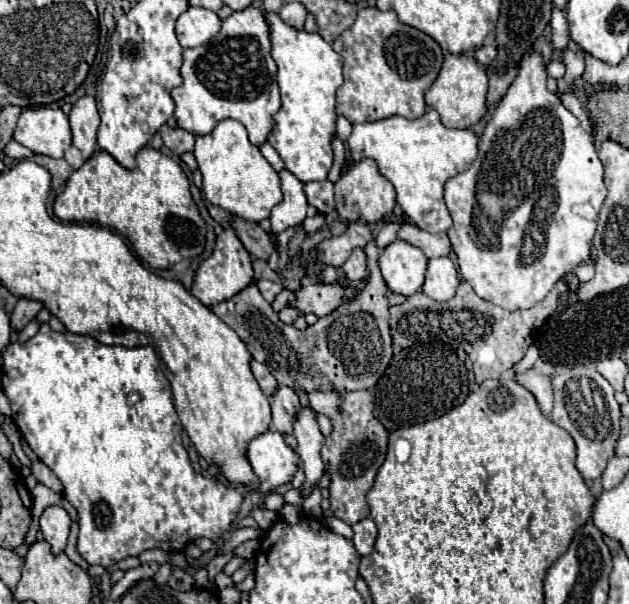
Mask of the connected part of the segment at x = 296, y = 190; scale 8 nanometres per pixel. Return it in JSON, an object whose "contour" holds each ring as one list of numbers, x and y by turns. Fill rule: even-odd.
{"contour":[[280,170,280,180,282,180,282,202,276,204,272,208,272,214,270,214,270,220,272,220,272,228,270,228,270,242,272,246,276,248,278,242,278,234,284,232,286,228,290,226,298,226,302,224,302,220,306,218,306,208,308,208,308,202,306,202,306,196,304,196,304,190,302,190,302,182,288,170]]}

